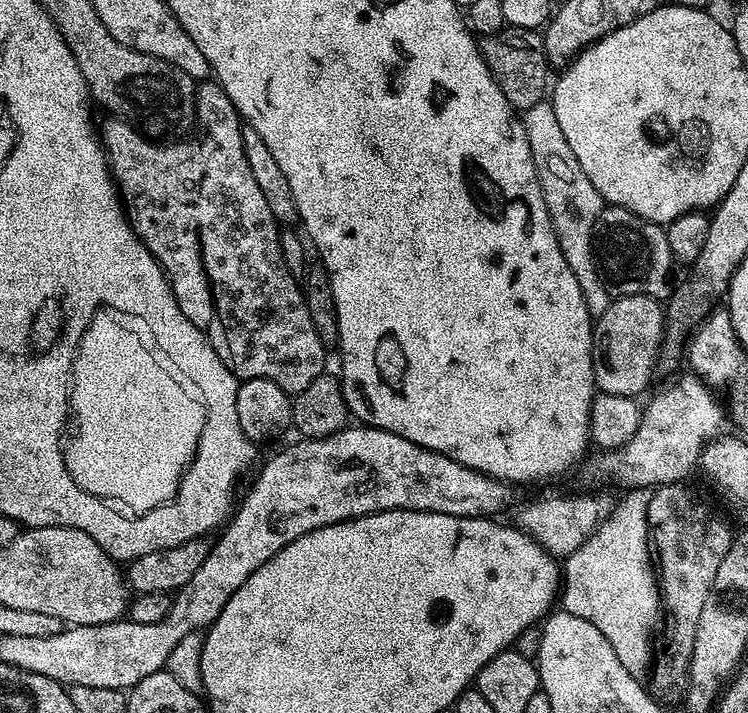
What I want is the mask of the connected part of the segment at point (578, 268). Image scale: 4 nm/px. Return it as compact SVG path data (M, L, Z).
M547 99L523 109L522 119L526 142L530 142L530 154L534 158L538 182L542 186L546 210L558 238L558 246L566 258L566 266L574 270L574 278L578 278L578 286L582 286L582 298L586 298L588 313L594 318L606 314L606 306L610 306L614 297L600 281L596 259L592 256L594 222L606 207L606 201L600 197L598 190L594 190L594 182L586 178L586 170L582 170L578 158L574 158L574 150L570 150L570 142L566 142L566 137L562 135L562 126L558 126L554 106Z

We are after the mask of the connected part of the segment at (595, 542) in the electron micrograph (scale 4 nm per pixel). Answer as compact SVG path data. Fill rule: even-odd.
M628 490L623 495L617 504L615 501L611 505L608 515L596 525L582 546L578 546L578 550L571 552L563 561L562 608L570 614L578 614L578 618L586 618L586 622L594 622L594 626L606 634L606 642L614 646L614 654L618 654L622 666L640 678L652 660L652 631L656 623L662 620L662 601L648 535L649 493L644 490Z

